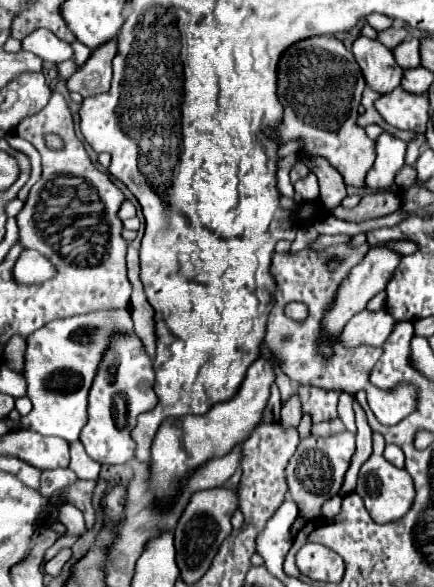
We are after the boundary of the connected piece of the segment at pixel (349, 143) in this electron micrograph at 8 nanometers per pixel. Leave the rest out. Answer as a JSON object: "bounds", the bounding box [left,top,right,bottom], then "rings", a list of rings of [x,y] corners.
{"bounds":[277,36,375,188],"rings":[[[313,36],[295,44],[285,52],[279,64],[279,100],[285,108],[281,126],[277,128],[279,142],[303,140],[305,150],[315,156],[325,156],[339,170],[347,186],[363,188],[365,174],[375,162],[375,140],[357,124],[357,108],[367,82],[355,56],[335,36]]]}

